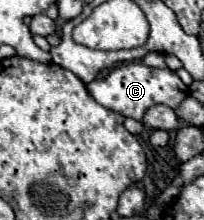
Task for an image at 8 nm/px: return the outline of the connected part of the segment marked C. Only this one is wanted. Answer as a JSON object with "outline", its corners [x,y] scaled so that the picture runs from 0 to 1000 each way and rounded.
{"outline":[[[608,286],[608,295],[569,305],[569,314],[549,314],[529,350],[471,359],[471,368],[431,377],[422,395],[431,395],[441,432],[490,477],[510,477],[520,495],[559,495],[569,514],[598,514],[598,523],[676,541],[676,550],[696,550],[706,514],[745,477],[794,468],[794,477],[824,477],[824,486],[863,495],[882,477],[882,459],[922,441],[922,395],[882,368],[863,323],[745,314],[745,305],[696,295],[696,286]]]}

